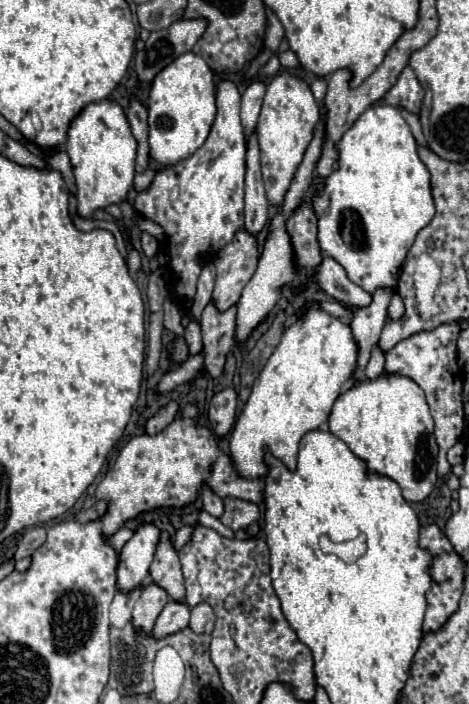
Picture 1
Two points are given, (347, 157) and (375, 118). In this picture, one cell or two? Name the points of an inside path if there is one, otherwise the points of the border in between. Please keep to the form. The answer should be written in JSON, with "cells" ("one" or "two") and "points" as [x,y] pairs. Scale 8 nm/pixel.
{"cells":"one","points":[[369,139]]}

